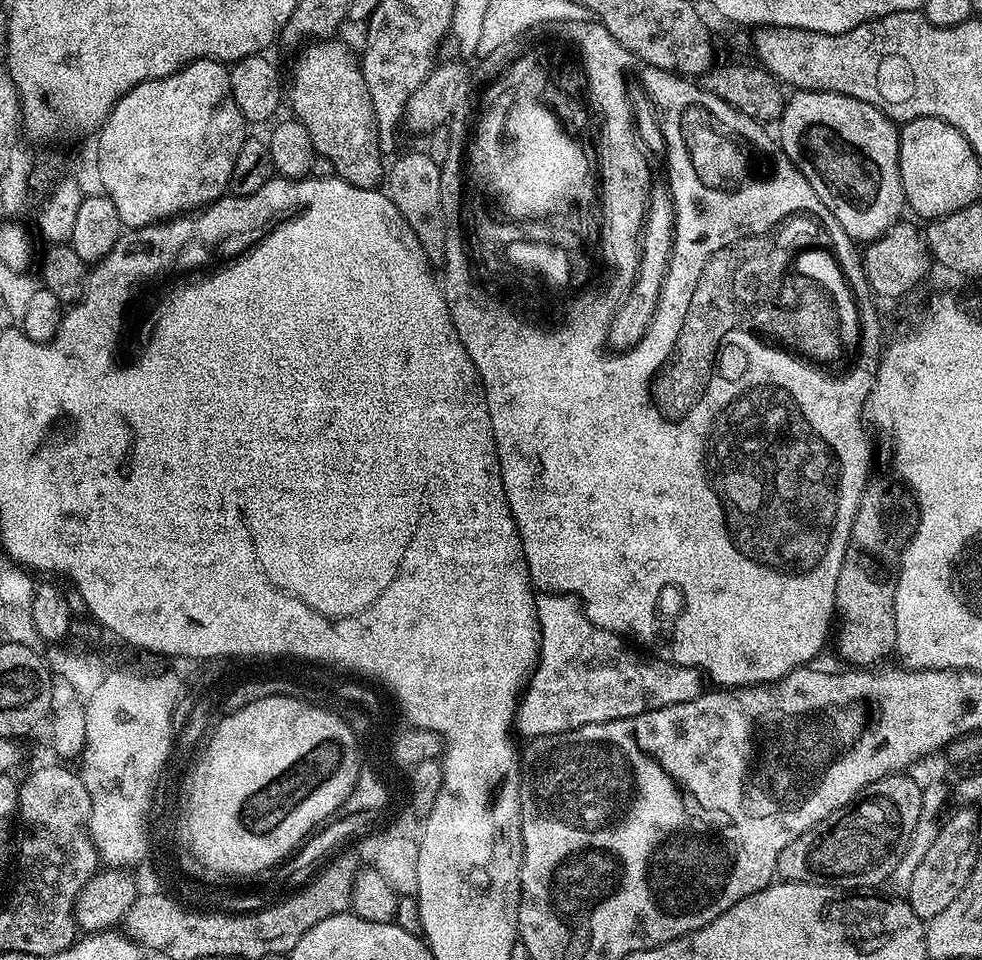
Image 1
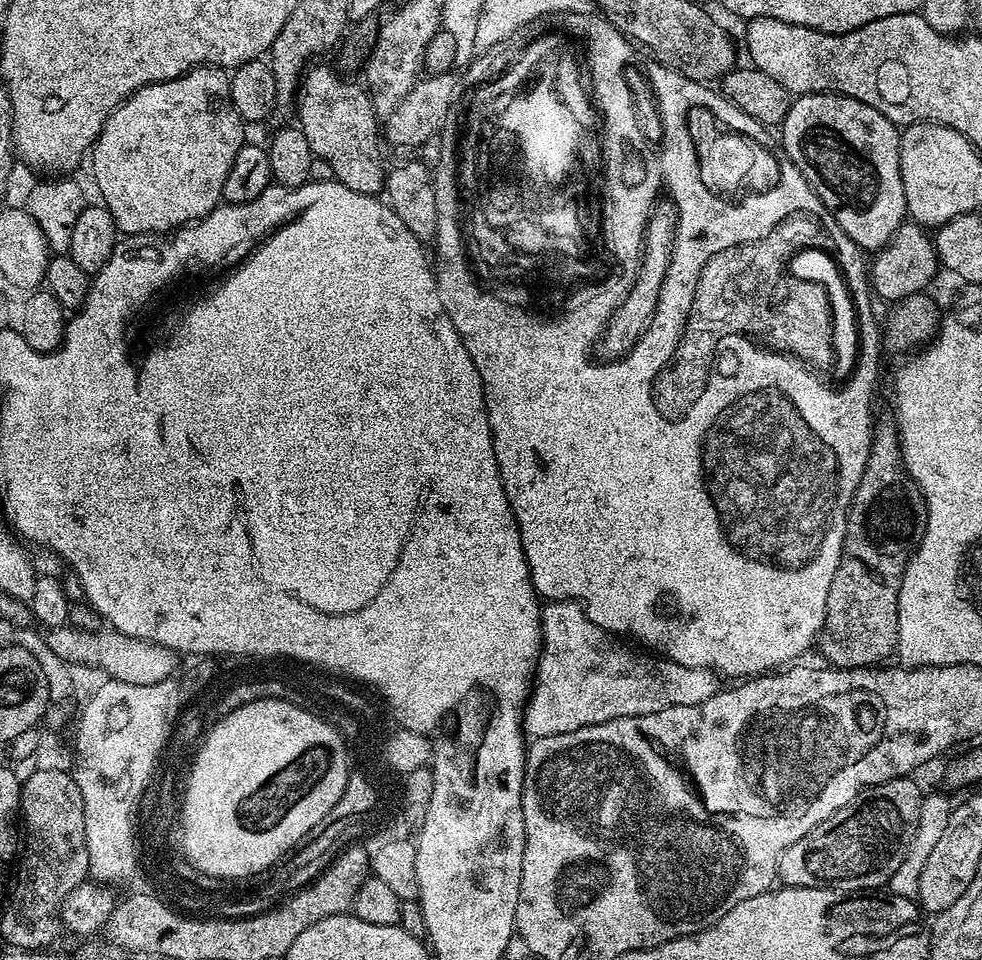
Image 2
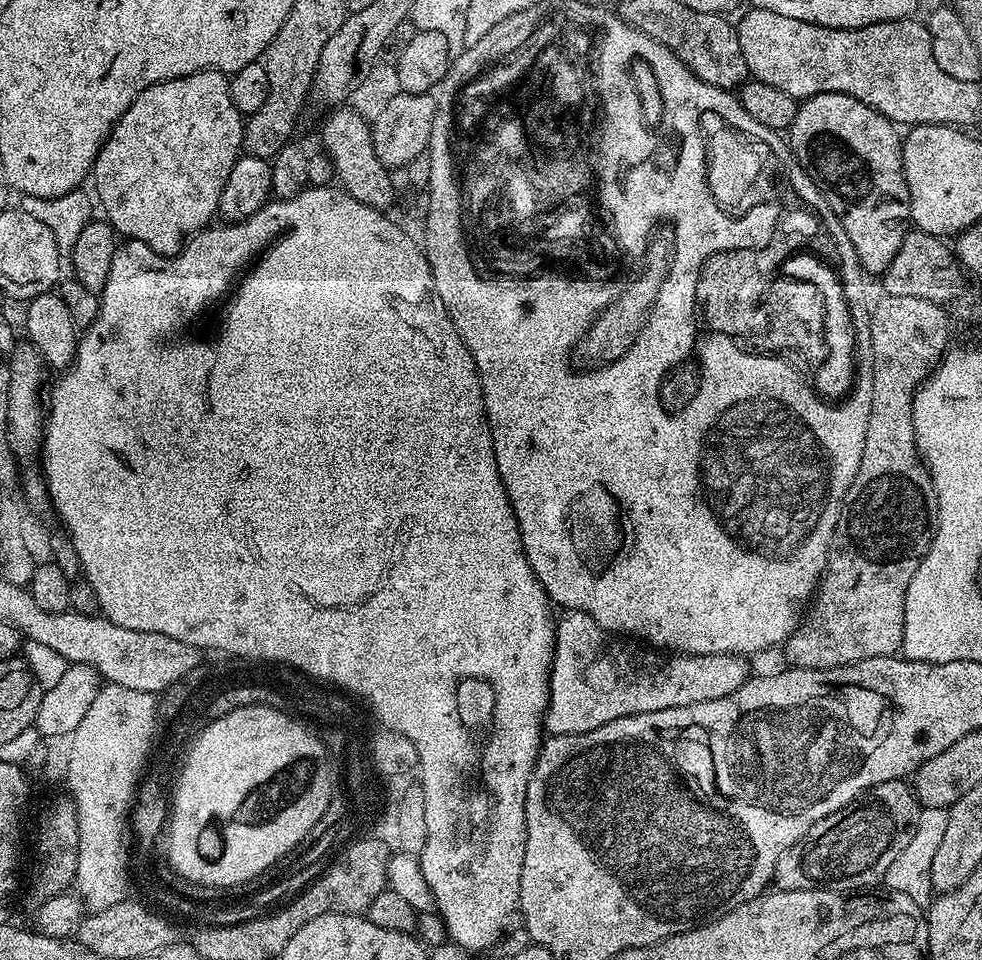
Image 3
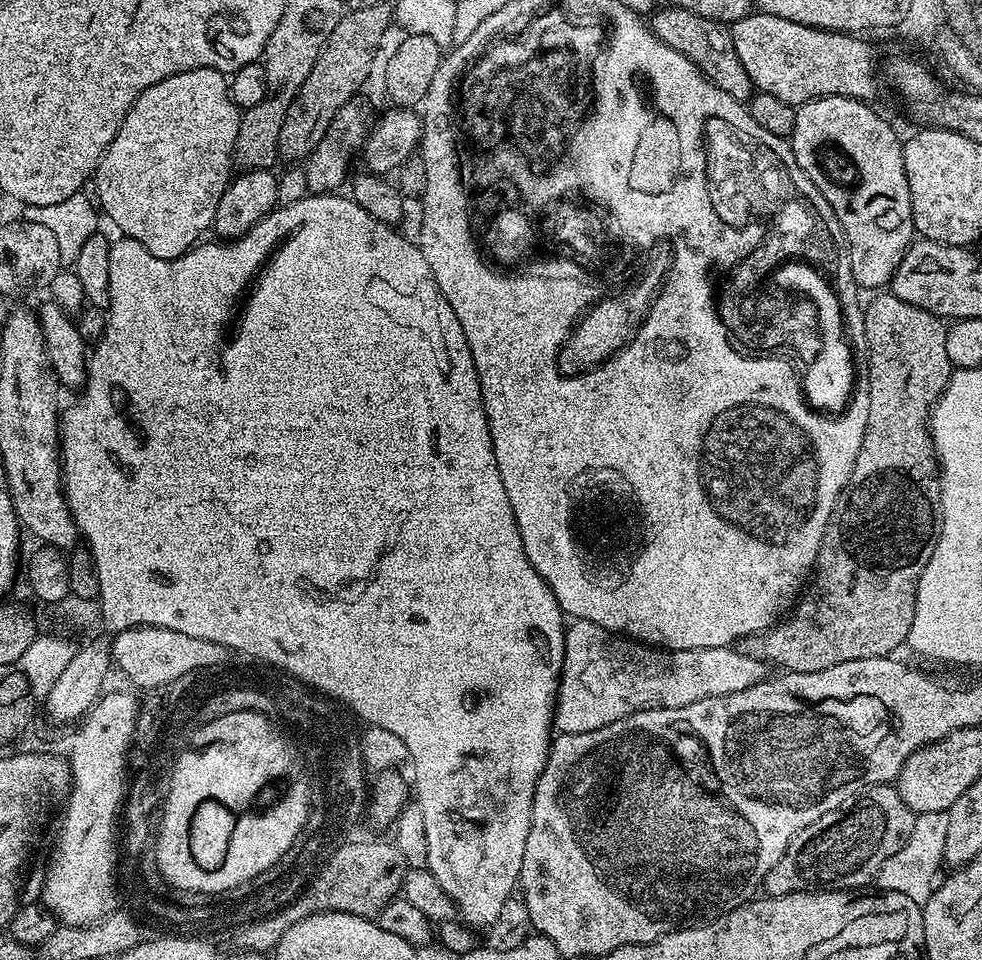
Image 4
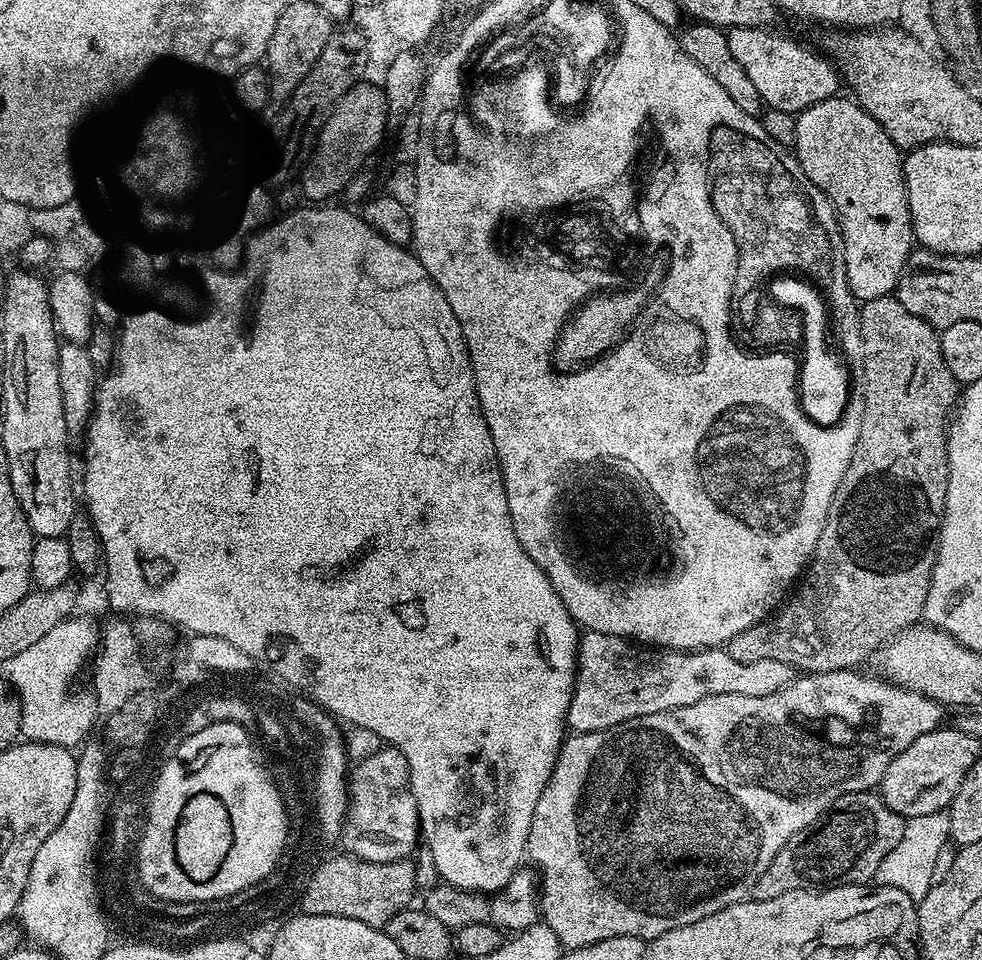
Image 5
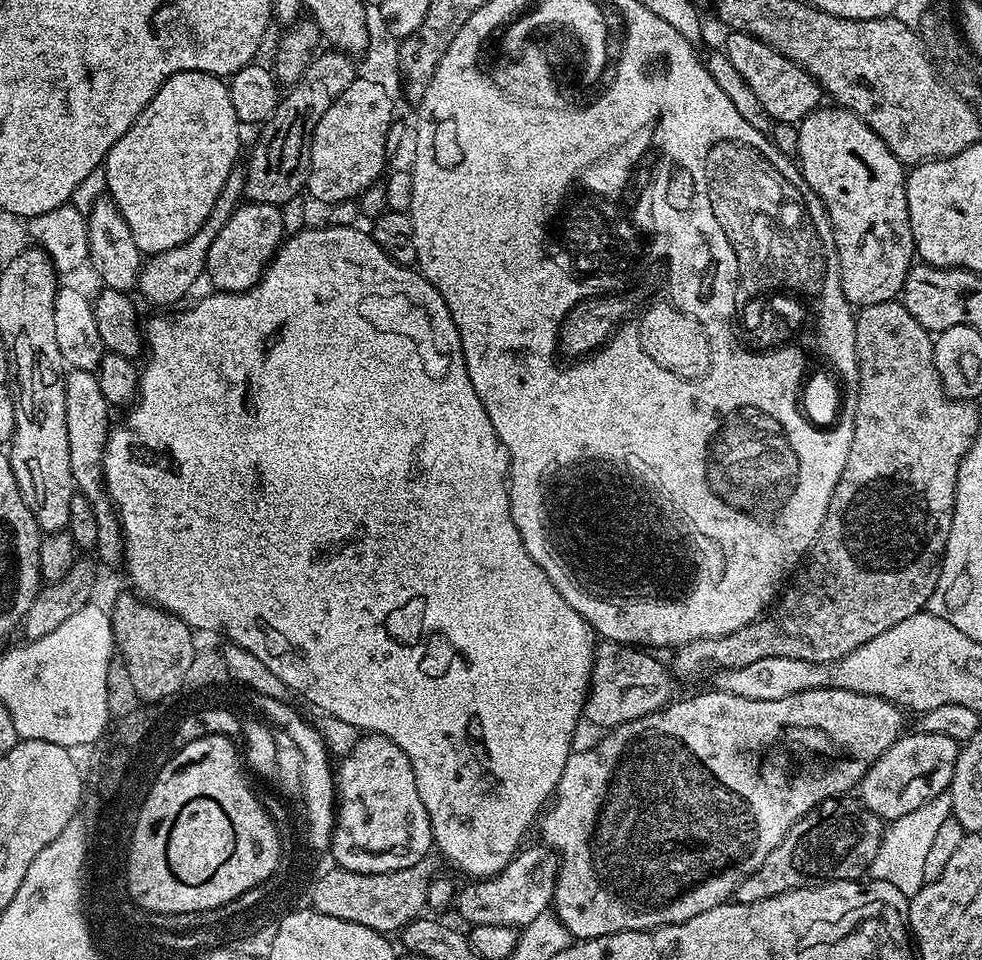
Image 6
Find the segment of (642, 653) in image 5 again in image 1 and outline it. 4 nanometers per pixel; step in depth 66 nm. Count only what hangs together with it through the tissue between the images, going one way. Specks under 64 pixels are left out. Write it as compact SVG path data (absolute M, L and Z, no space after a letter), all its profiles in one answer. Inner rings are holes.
M540 590L535 593L535 598L536 623L540 629L540 655L516 705L514 728L517 733L520 731L527 738L557 736L587 724L605 724L666 706L678 706L700 696L702 673L699 668L691 664L673 664L641 654L626 643L625 637L616 636L610 630L602 630L597 624L590 622L575 596Z

